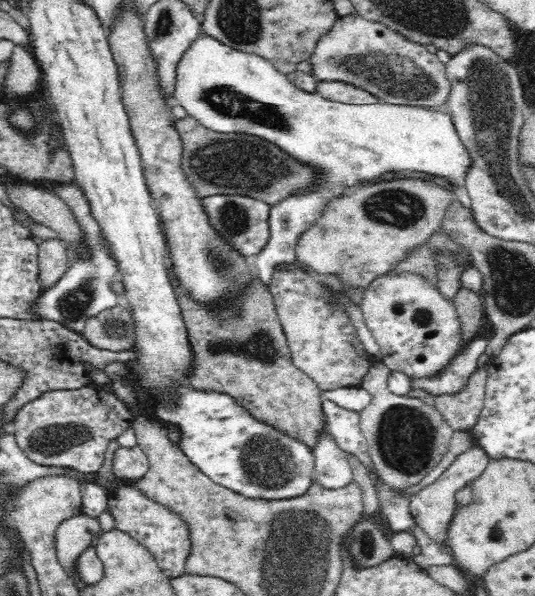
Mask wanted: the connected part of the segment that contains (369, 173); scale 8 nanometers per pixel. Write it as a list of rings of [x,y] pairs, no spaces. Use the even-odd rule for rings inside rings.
[[[202,32],[178,62],[173,103],[183,107],[190,118],[218,133],[243,133],[265,139],[278,146],[298,162],[312,166],[315,171],[313,185],[304,193],[294,193],[272,205],[269,215],[270,239],[264,249],[256,254],[256,274],[270,285],[274,265],[295,261],[294,247],[304,230],[320,217],[332,198],[347,195],[354,188],[375,183],[390,173],[420,173],[447,179],[453,187],[455,201],[471,209],[471,199],[466,190],[466,175],[471,164],[466,147],[458,137],[452,116],[443,108],[428,109],[421,106],[400,106],[388,103],[346,104],[325,99],[317,91],[308,92],[294,86],[286,74],[278,72],[270,61],[227,47],[212,36]]]

